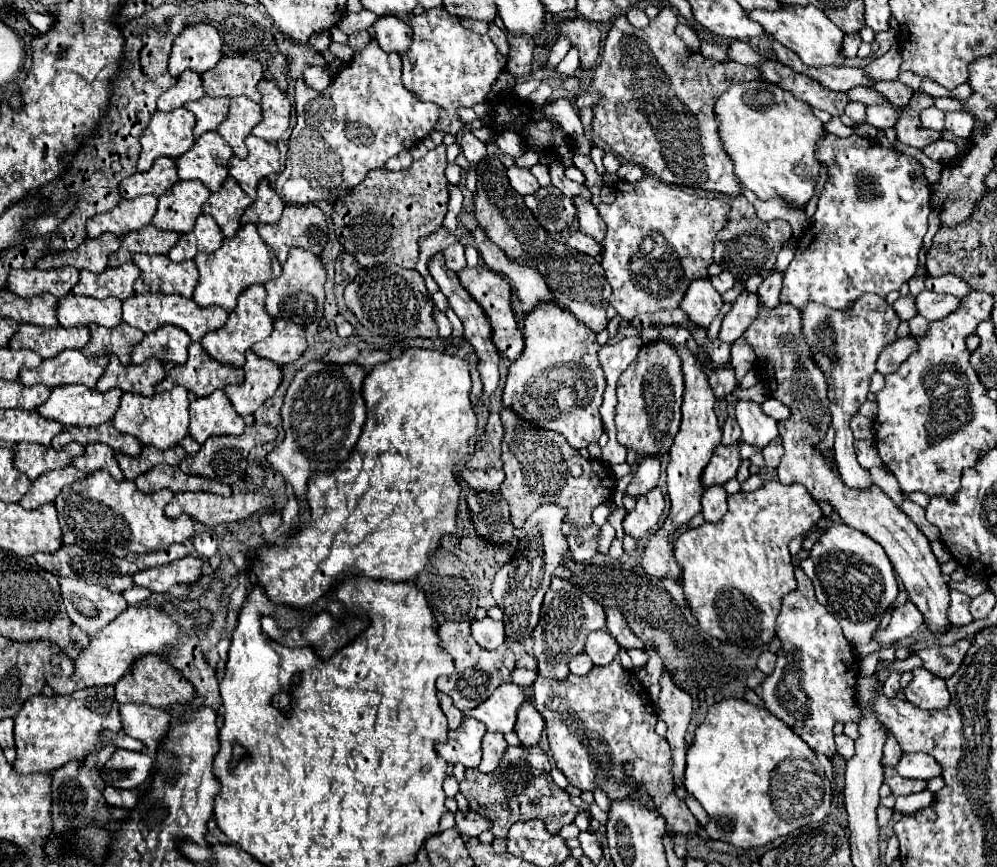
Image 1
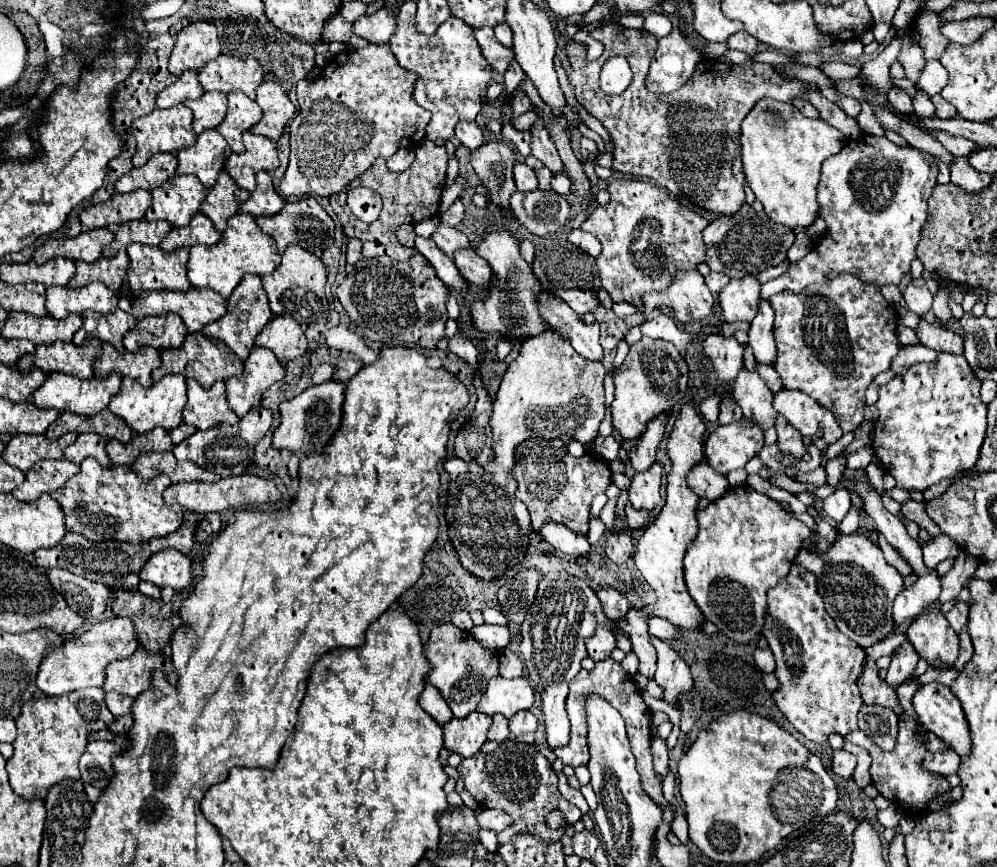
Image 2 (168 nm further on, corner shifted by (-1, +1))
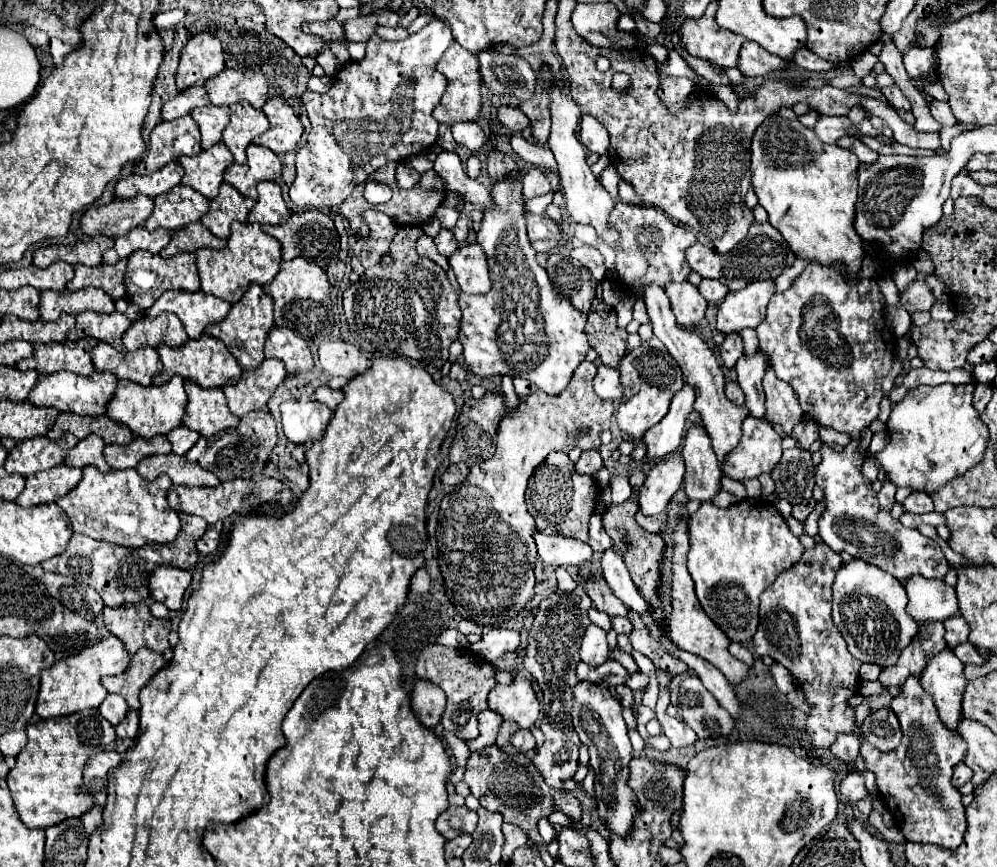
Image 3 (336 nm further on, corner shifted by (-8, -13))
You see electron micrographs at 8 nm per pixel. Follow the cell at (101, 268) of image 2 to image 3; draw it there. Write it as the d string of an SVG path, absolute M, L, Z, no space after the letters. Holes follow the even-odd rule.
M121 259L117 265L107 265L101 263L99 267L75 267L75 277L69 281L67 291L79 291L79 289L87 289L87 287L99 287L103 289L107 295L111 295L115 301L123 299L125 293L125 267L127 267L127 259Z

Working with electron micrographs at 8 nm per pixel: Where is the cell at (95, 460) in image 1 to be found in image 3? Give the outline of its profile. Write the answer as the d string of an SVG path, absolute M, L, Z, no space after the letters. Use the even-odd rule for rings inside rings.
M89 435L87 439L79 441L77 447L73 447L67 457L65 457L65 463L71 465L71 467L87 467L87 465L93 465L97 467L99 471L107 473L111 471L109 465L105 463L105 457L103 457L103 449L105 449L105 443L97 437L97 435Z

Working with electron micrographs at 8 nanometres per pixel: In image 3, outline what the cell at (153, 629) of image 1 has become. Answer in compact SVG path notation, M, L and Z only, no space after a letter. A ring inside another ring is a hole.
M109 635L95 645L83 648L81 653L59 659L53 667L41 673L41 689L35 711L43 719L51 719L57 715L71 715L75 711L99 707L107 697L107 691L101 685L101 675L121 675L129 665L131 655L125 649L123 641L115 635Z

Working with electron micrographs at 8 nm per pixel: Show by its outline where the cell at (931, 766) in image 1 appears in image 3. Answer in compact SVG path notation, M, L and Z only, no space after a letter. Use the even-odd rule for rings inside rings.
M957 763L955 767L953 767L953 779L951 779L951 783L953 783L953 787L961 787L961 785L965 785L969 779L971 779L971 775L973 775L973 771L965 765L965 763Z

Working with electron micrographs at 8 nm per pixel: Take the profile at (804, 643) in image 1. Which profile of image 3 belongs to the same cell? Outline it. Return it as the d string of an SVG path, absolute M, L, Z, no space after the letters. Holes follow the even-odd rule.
M823 541L817 543L813 549L807 549L797 567L791 567L789 571L781 573L775 579L775 583L761 593L761 623L757 635L753 637L755 653L765 653L773 657L777 663L787 667L789 673L795 677L799 689L805 695L807 705L811 707L805 715L805 733L811 737L811 743L817 749L829 749L841 733L851 733L857 739L861 739L861 731L855 719L855 707L849 703L849 699L855 697L859 691L861 663L849 655L845 639L841 637L837 627L833 627L831 621L831 585L841 565L841 555L835 553Z

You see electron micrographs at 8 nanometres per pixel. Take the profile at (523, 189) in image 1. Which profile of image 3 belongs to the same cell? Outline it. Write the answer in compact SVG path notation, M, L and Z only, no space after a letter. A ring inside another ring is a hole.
M537 167L527 169L527 173L523 177L523 197L533 199L533 197L547 195L549 191L551 191L551 187L549 187L549 181L547 181L545 173Z

